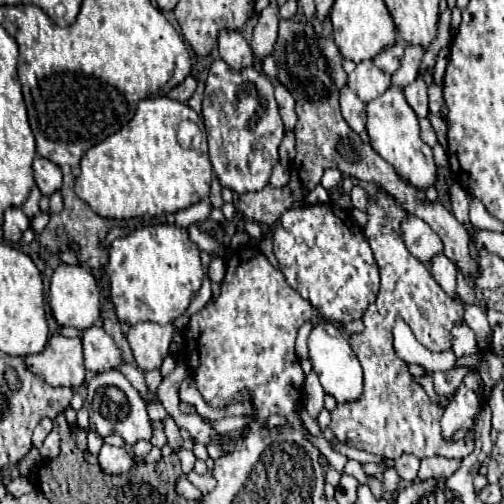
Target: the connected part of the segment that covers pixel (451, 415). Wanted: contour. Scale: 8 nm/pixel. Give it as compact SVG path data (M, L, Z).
M459 387L441 417L443 437L449 439L459 429L469 431L475 423L477 413L481 411L481 405L483 405L483 399L479 397L479 393L475 393L469 387Z

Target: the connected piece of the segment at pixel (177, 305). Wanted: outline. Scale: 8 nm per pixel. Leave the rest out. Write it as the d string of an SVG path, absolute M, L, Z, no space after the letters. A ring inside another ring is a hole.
M173 223L145 225L115 239L109 245L107 273L111 277L111 301L117 317L129 325L141 321L173 323L187 311L205 277L197 243L191 241L187 229Z

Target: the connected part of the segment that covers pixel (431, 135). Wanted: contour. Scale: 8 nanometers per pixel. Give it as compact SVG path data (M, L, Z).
M421 119L419 121L419 127L421 127L421 141L427 143L429 147L433 147L437 143L437 137L435 137L435 131L433 131L429 119Z

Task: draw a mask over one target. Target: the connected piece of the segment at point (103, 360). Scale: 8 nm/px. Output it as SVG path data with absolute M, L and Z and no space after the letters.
M89 327L83 333L85 367L91 373L103 373L123 365L123 357L115 341L103 331L103 327Z

